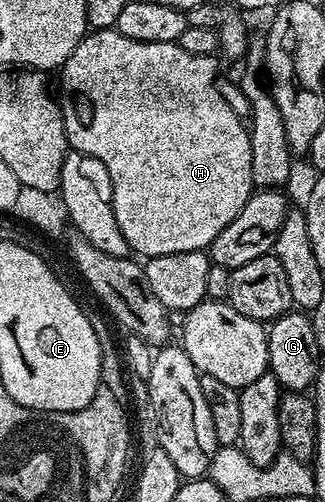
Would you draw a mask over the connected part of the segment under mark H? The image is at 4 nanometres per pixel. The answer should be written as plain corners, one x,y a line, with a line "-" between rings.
113,27
87,31
85,38
78,43
76,50
72,50
72,54
60,69
62,75
60,107
62,121
66,127
66,143
73,151
82,152
101,165
109,176
116,222
120,222
120,234
128,238
131,253
139,257
149,258
209,249
210,244
220,234
220,230
224,230
224,226
228,226
228,222
232,222
232,218
236,218
236,214
244,210
251,192
255,191
250,133
243,117
236,115
221,96
219,81
214,78
218,72
218,64
214,60
216,59
213,55
201,56
189,53
177,42
136,42
136,38
124,38
124,34
120,34
118,29

